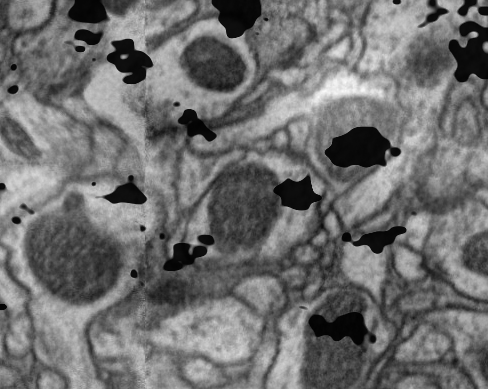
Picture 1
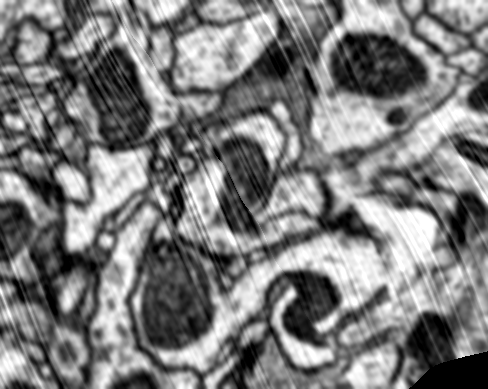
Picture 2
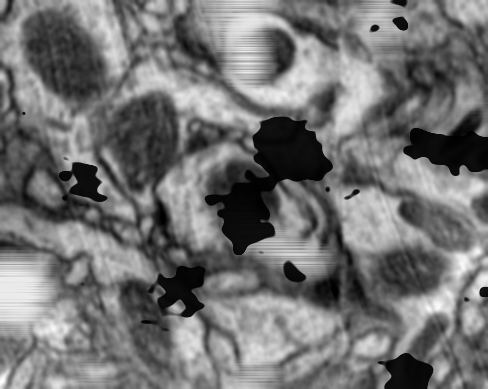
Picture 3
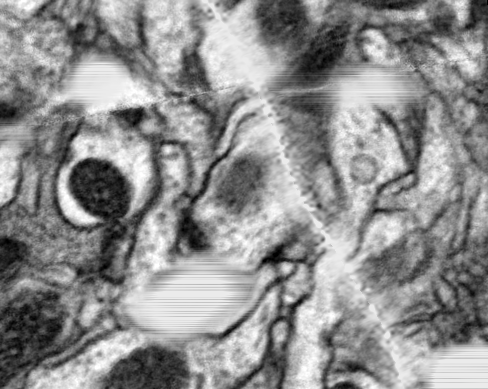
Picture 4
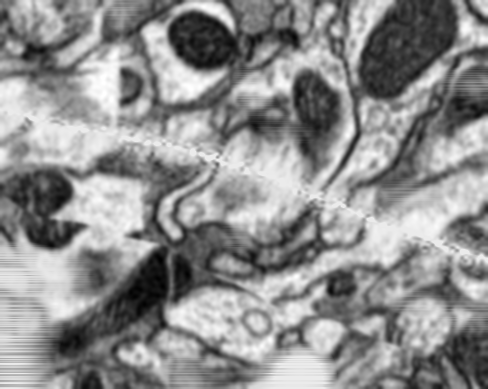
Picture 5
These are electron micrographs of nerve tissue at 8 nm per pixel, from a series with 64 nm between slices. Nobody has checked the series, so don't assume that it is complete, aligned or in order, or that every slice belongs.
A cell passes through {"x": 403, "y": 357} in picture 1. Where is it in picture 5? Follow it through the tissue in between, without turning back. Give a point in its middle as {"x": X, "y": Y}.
{"x": 425, "y": 324}

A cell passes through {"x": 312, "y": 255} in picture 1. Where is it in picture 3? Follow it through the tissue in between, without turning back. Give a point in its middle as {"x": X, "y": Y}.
{"x": 177, "y": 256}

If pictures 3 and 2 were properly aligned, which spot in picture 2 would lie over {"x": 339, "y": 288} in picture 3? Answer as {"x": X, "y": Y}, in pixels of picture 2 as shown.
{"x": 295, "y": 63}

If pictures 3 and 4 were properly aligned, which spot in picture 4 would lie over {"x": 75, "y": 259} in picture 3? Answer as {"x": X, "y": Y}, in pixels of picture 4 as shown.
{"x": 330, "y": 342}

